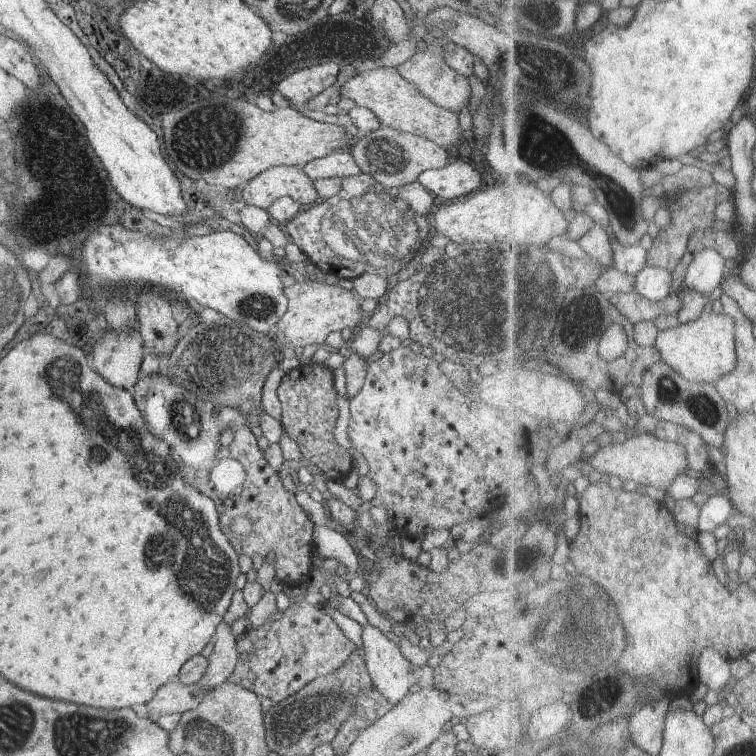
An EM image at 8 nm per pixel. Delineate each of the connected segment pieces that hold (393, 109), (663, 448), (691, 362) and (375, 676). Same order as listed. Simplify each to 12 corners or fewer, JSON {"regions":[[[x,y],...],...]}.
{"regions":[[[396,67],[348,80],[342,97],[381,126],[462,146],[459,116]],[[637,434],[589,458],[606,478],[670,491],[692,469],[684,444]],[[709,311],[662,331],[663,360],[717,384],[739,366],[737,321]],[[378,628],[362,632],[367,674],[392,706],[412,686],[433,687],[414,666]]]}

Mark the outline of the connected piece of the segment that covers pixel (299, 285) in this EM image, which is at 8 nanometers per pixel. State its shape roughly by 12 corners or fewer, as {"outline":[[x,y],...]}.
{"outline":[[308,277],[283,294],[271,336],[284,355],[362,320],[353,290]]}

